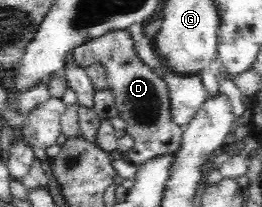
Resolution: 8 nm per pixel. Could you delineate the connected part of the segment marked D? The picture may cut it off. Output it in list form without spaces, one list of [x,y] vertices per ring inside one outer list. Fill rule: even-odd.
[[[125,30],[105,33],[98,39],[75,49],[72,63],[76,69],[82,71],[96,64],[103,65],[107,69],[115,103],[120,111],[118,115],[127,123],[126,133],[135,140],[135,145],[126,152],[129,162],[139,167],[153,159],[171,156],[180,149],[184,127],[179,127],[171,121],[167,83],[141,60],[131,34]]]

